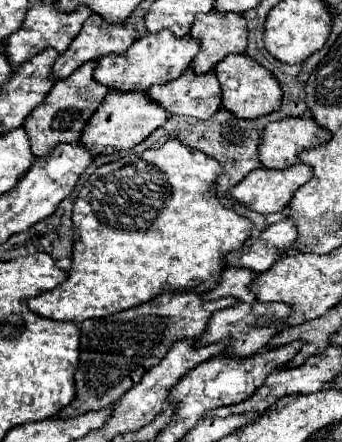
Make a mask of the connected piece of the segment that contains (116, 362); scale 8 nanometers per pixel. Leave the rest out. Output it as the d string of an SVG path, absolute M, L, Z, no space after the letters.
M173 292L157 296L135 308L111 314L107 318L85 320L79 324L79 366L75 372L75 398L53 418L81 416L91 410L113 406L131 386L141 382L141 376L159 364L171 344L185 338L199 338L207 328L213 312L237 304L235 298L219 298L203 302L193 292Z

